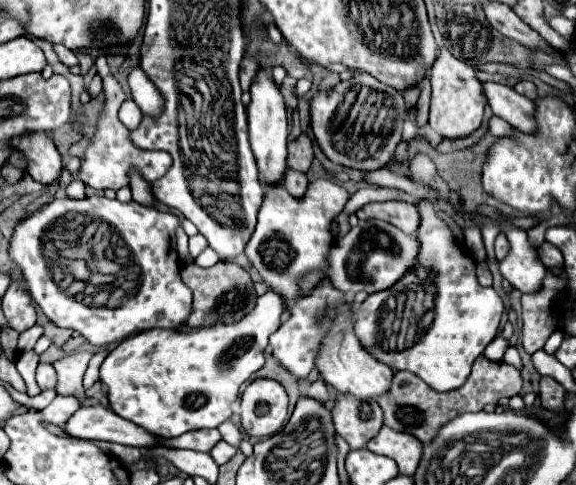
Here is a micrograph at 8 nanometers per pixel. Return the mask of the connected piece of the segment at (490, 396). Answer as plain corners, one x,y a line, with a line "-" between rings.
480,355
472,367
468,381
456,391
446,391
446,393
434,391
414,373
396,371
390,389
378,397
378,405
384,411
384,425
396,431
410,433
418,437
422,443
430,443
430,439
436,437
440,425
444,425
448,419
454,419
460,413
480,411
484,409
486,403
498,403
498,399
502,397
514,397
520,393
520,389
522,389
522,371
518,367
512,367
504,361
494,363
488,361
484,355

